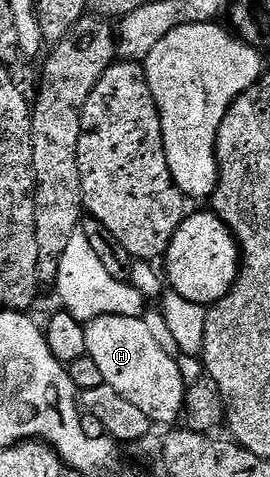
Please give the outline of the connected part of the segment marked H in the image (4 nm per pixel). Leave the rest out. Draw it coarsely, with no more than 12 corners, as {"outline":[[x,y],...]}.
{"outline":[[142,317],[86,323],[106,386],[167,428],[184,413],[177,358]]}

